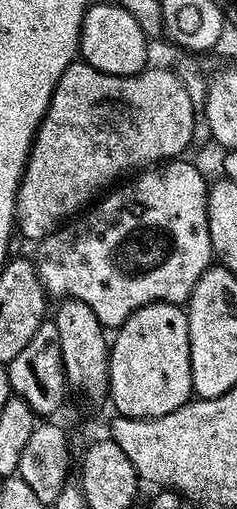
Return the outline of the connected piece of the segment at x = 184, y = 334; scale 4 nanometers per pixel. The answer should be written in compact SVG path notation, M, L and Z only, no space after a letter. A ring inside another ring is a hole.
M146 304L142 308L138 308L133 312L122 327L117 329L115 338L112 340L112 347L110 349L110 391L108 393L109 399L114 399L114 412L120 416L133 416L135 420L155 420L158 416L164 414L172 414L178 408L182 408L191 399L194 387L192 386L192 366L190 365L190 327L188 326L188 318L186 312L183 311L179 305L176 304Z

